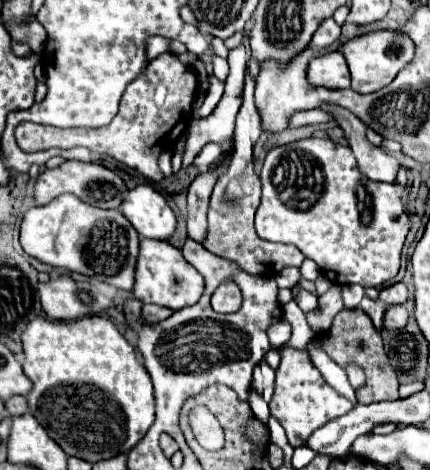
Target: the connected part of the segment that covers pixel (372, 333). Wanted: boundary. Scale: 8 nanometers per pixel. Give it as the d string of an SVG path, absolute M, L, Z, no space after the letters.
M343 308L343 310L335 316L331 330L329 330L327 334L319 336L317 344L319 344L339 366L345 368L345 366L349 366L351 362L361 366L361 370L363 370L365 376L367 376L367 382L357 388L357 402L359 402L359 404L371 404L371 402L395 400L395 398L397 398L399 382L397 382L395 372L393 372L391 366L389 366L389 358L385 356L381 334L379 334L379 330L373 326L371 318L369 318L363 310L359 310L359 308L355 308L355 310Z

